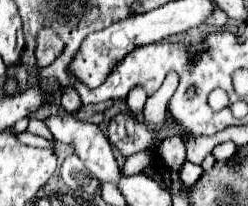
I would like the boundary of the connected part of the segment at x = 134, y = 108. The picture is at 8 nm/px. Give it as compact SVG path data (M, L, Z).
M141 87L131 90L126 98L128 108L134 115L139 115L147 100L147 93Z

